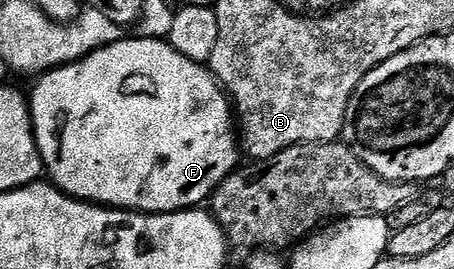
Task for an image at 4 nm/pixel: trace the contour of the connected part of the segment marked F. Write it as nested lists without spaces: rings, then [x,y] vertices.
[[[126,38],[95,50],[90,56],[84,56],[70,64],[53,68],[36,77],[37,85],[33,93],[28,93],[30,118],[33,123],[34,140],[41,155],[44,175],[60,192],[74,196],[76,200],[86,200],[88,204],[103,204],[106,208],[123,208],[126,212],[184,212],[196,209],[210,199],[213,191],[239,167],[239,132],[235,127],[233,105],[217,79],[213,77],[205,64],[197,64],[191,58],[183,58],[161,38]]]

